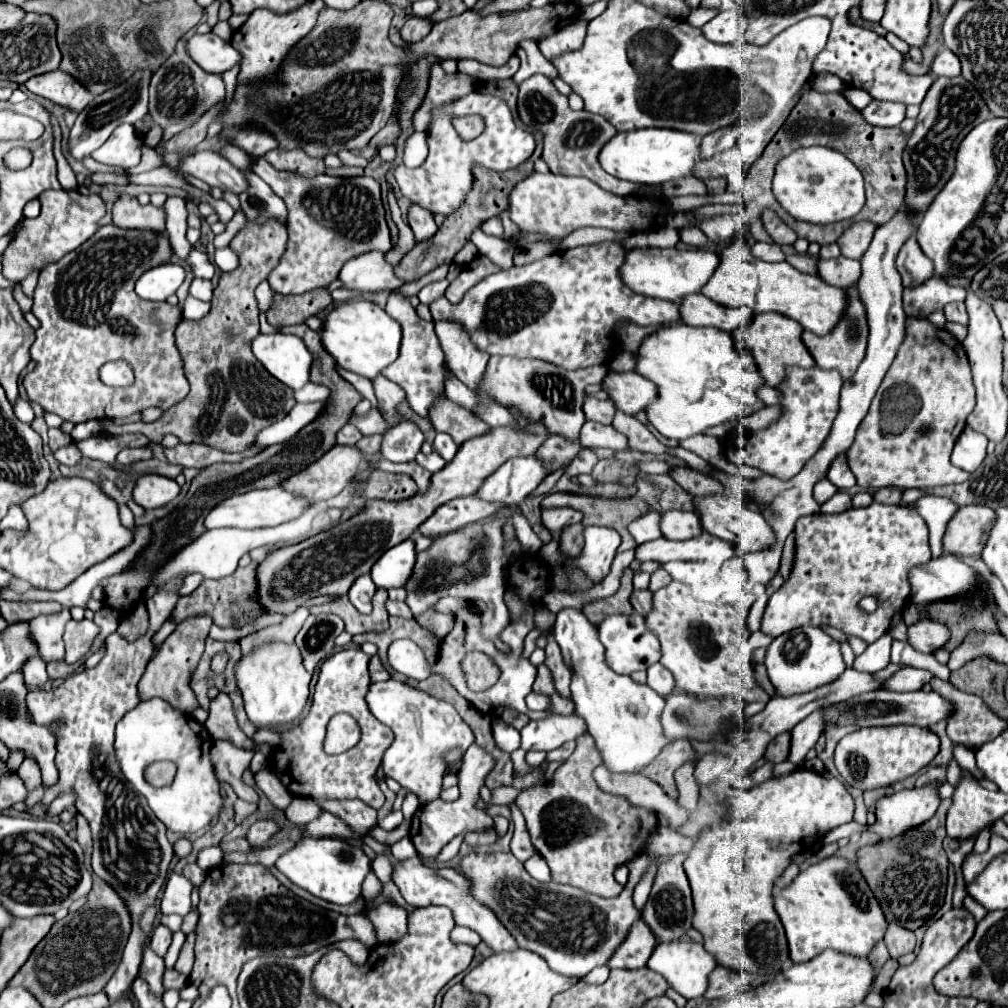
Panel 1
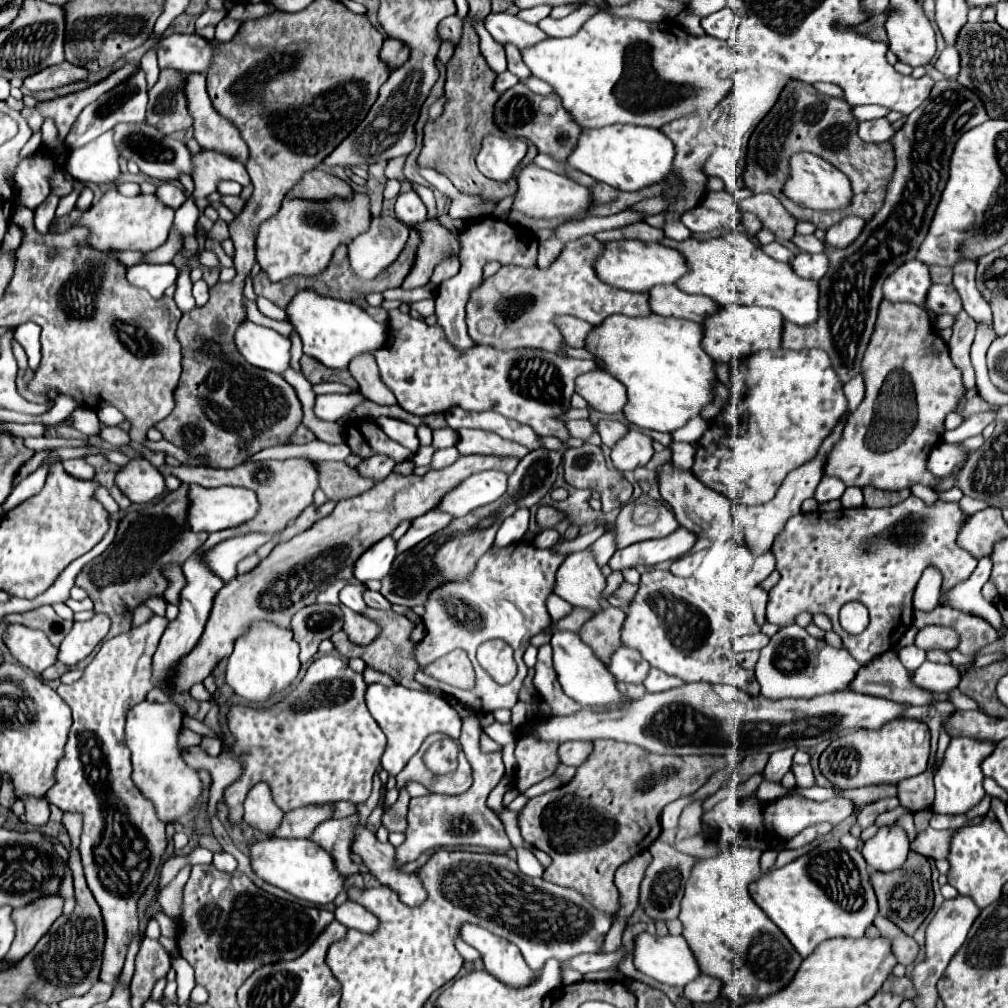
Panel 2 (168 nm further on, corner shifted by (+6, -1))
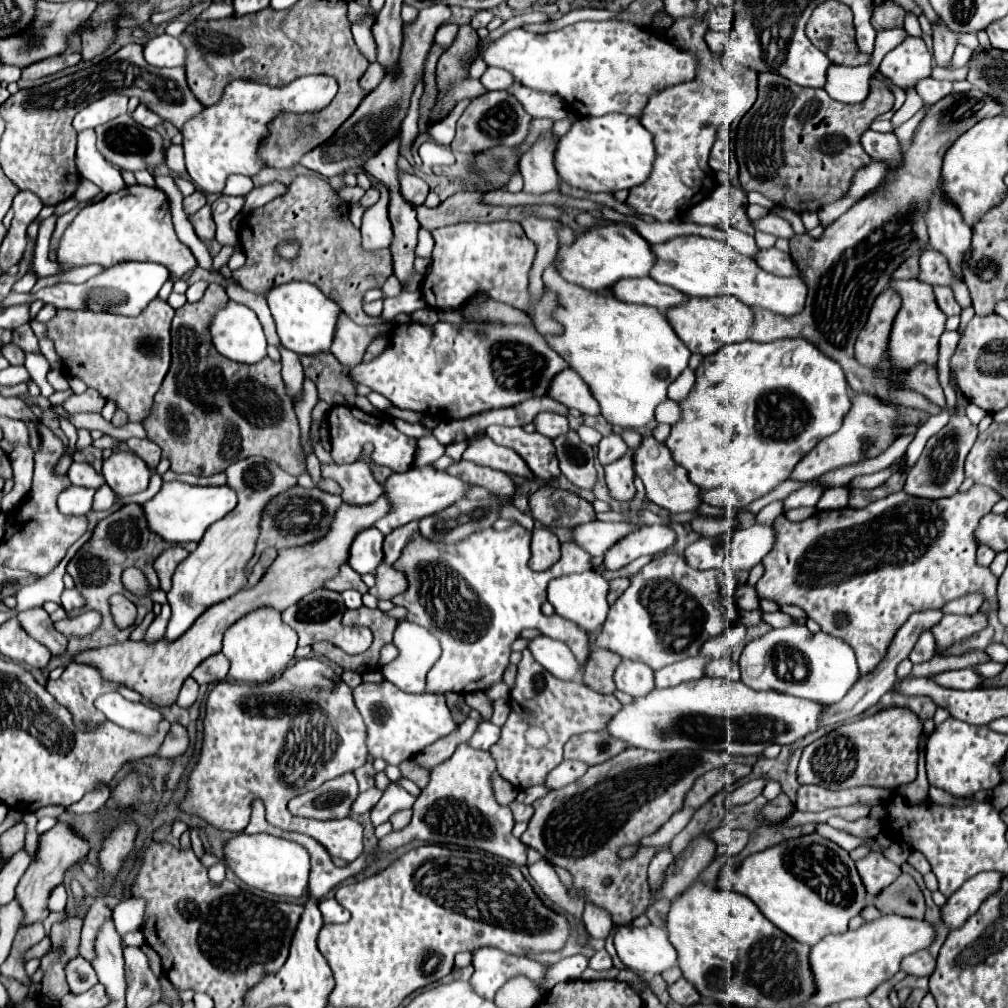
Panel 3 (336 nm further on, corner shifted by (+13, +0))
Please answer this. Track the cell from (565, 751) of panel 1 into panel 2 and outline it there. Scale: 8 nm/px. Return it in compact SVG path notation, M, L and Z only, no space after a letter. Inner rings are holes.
M565 741L559 745L557 755L559 755L559 761L563 765L577 767L589 755L589 743L587 741Z

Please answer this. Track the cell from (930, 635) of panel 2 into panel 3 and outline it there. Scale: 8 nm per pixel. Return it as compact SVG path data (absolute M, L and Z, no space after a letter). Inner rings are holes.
M978 610L972 616L960 616L960 614L946 614L934 628L932 634L936 638L938 648L948 648L954 642L964 640L966 636L972 636L980 630L984 630L988 624L988 616Z

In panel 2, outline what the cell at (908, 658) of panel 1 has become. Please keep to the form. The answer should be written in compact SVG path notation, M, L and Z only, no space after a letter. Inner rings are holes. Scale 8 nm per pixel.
M951 689L947 695L949 695L949 701L951 701L957 709L963 709L963 711L967 711L967 709L979 709L977 703L975 703L973 699L969 699L967 695L963 695L959 689Z

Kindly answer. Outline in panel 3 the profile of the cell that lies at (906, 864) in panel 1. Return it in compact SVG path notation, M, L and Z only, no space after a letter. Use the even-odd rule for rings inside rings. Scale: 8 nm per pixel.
M900 874L890 888L874 898L874 906L882 914L898 912L910 918L924 918L924 896L910 874Z

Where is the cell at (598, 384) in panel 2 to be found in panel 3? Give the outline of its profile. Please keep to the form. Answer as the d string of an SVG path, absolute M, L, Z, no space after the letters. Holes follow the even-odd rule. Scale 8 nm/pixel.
M564 368L562 372L558 372L558 376L554 376L546 396L568 408L576 408L582 414L600 414L598 402L594 400L594 396L590 396L584 380L580 380L580 376L572 368Z

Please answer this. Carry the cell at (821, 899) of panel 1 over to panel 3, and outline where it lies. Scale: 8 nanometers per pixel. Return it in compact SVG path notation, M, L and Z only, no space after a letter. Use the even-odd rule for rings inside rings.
M816 832L800 838L790 838L780 844L774 844L772 848L750 854L740 862L738 868L725 864L715 884L720 890L734 890L738 894L748 896L776 928L780 928L782 932L790 934L794 940L808 946L814 946L826 934L846 932L850 918L858 916L860 910L866 906L866 890L856 872L854 860L838 844L822 838Z

